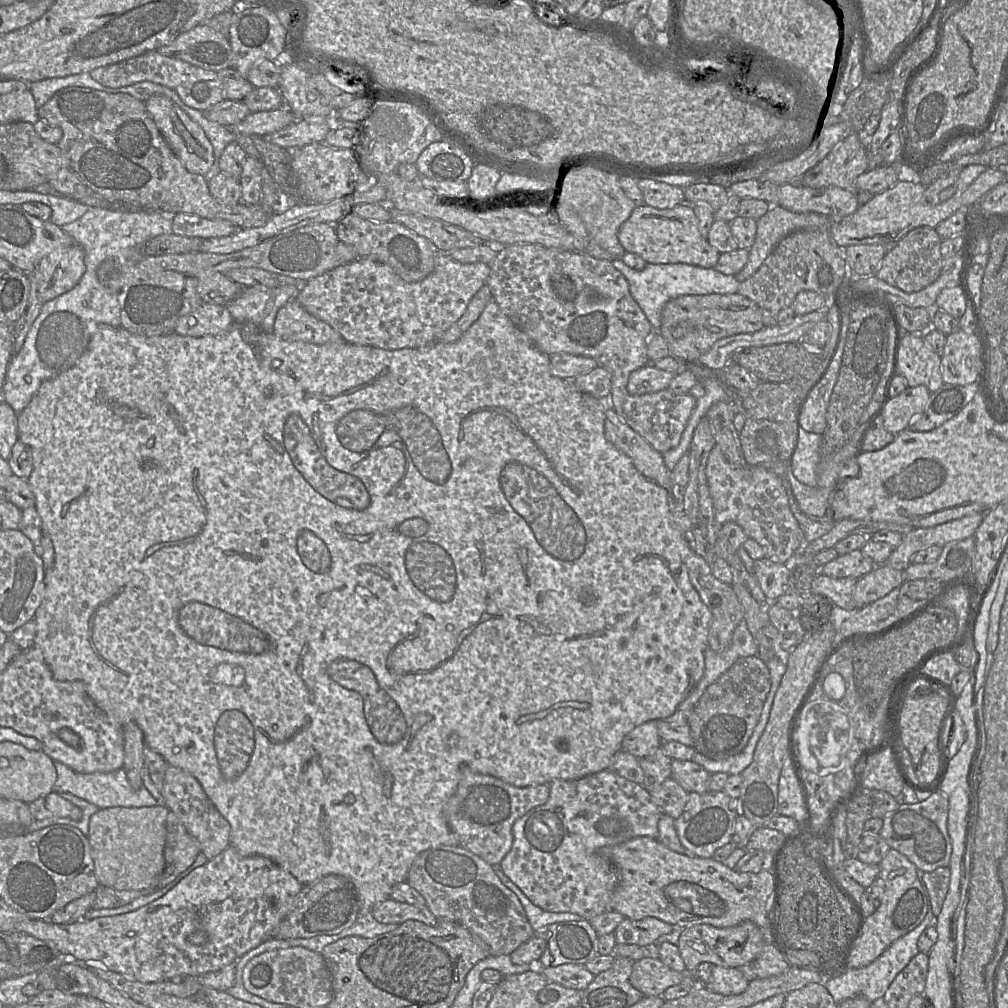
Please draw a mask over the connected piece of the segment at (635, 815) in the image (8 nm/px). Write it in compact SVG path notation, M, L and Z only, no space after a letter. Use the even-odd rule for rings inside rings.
M605 769L578 779L553 780L549 787L547 802L531 809L514 822L513 844L500 866L534 905L549 912L575 913L590 921L611 910L610 901L620 882L617 868L605 856L605 848L640 836L657 839L658 821L662 812L642 784L632 782L611 770Z

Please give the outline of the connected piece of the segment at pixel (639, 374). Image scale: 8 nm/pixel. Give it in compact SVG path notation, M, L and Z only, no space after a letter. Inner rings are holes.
M648 364L630 374L627 391L630 395L643 395L665 390L675 375Z

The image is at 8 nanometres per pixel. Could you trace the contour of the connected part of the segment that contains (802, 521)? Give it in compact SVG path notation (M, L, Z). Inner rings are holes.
M785 476L780 478L782 479L782 484L789 499L790 509L803 532L805 543L810 543L828 533L834 527L836 522L832 518L810 517L804 514L799 508L789 481Z

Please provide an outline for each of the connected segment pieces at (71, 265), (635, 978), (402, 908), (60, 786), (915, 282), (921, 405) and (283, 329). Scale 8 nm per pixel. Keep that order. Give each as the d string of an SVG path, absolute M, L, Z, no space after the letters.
M73 243L69 247L59 247L39 262L34 270L38 287L38 299L42 304L72 290L86 271L85 253L82 247Z
M642 958L634 962L629 981L646 997L662 996L668 987L679 984L685 974L672 970L659 958Z
M391 897L377 904L372 909L372 913L374 918L381 923L401 924L408 920L417 920L428 925L435 925L439 921L426 905L417 906L399 902Z
M53 761L53 763L57 772L54 792L71 793L96 805L100 809L111 807L150 807L158 805L157 800L144 786L139 789L134 789L131 786L123 768L111 772L78 773L61 762Z
M918 227L897 241L897 245L884 256L876 276L904 292L917 292L933 283L940 275L943 258L940 252L942 239L934 228Z
M924 385L908 387L886 404L882 417L884 427L896 435L907 429L909 424L928 406L931 392Z
M293 299L277 312L273 334L282 340L317 345L347 342L328 323L310 314Z

